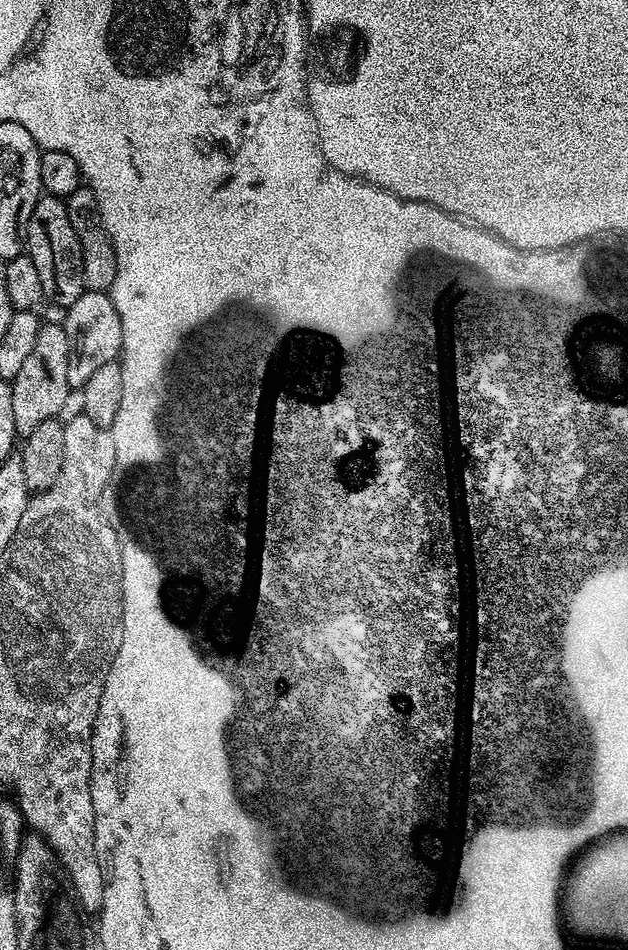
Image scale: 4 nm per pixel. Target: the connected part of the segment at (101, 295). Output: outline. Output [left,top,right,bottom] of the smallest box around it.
[62,290,122,389]

